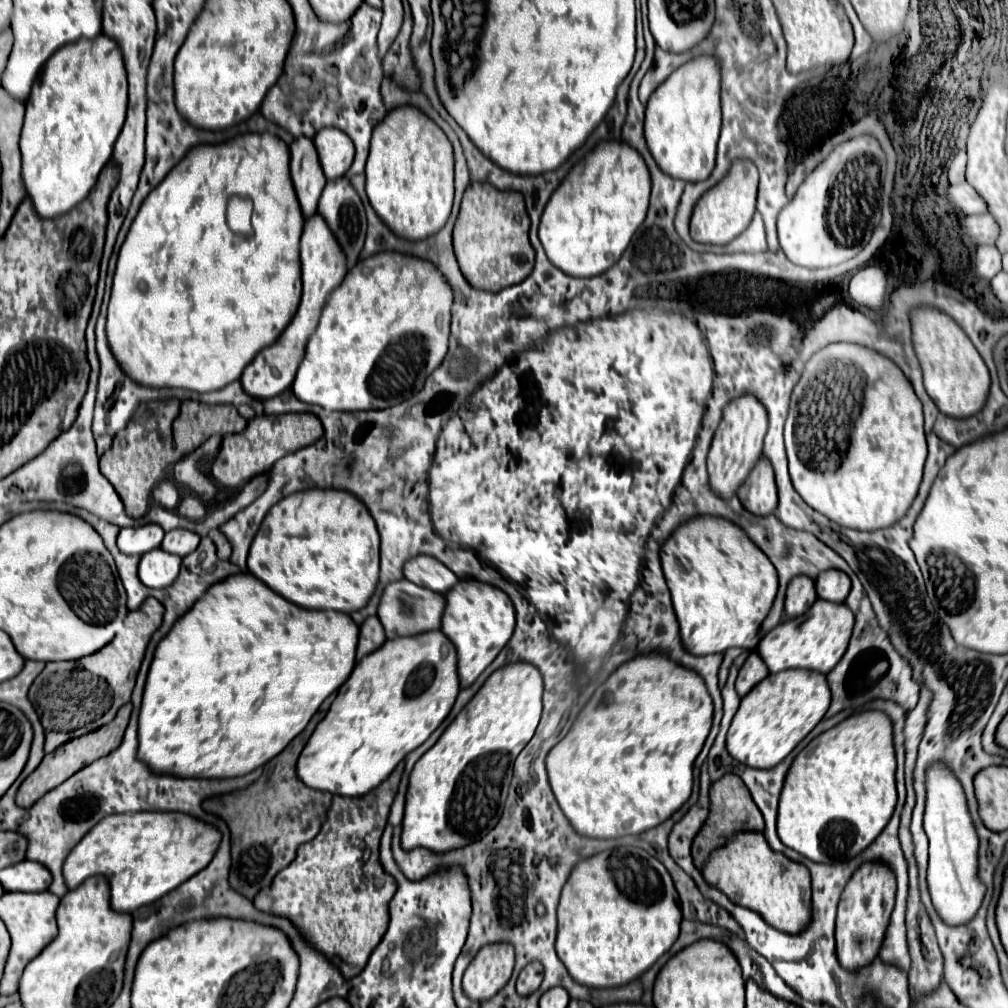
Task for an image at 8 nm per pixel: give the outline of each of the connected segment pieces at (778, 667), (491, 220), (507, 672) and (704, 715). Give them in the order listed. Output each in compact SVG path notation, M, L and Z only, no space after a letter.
M814 601L808 613L786 619L778 623L764 639L758 643L758 655L768 665L770 673L778 673L784 669L814 669L820 673L828 673L836 667L836 663L846 653L850 635L854 627L854 613L846 603L832 605L832 601Z
M470 183L464 191L460 213L454 225L454 251L464 277L478 289L500 291L502 287L524 281L534 267L534 249L528 239L530 217L524 207L524 197L518 191L498 191L490 183Z
M526 661L508 663L496 669L478 693L468 701L468 705L456 715L456 719L448 725L442 737L430 747L414 765L410 773L408 793L406 793L406 811L402 821L402 847L406 851L414 847L426 847L432 851L448 851L456 847L464 847L470 841L480 839L490 827L496 825L500 817L500 795L504 793L504 801L508 795L510 779L512 779L512 763L518 753L526 747L526 743L534 737L534 731L542 713L542 675L538 667Z
M664 653L636 657L616 667L616 671L596 687L568 735L546 755L550 787L560 809L580 835L598 839L614 839L628 833L638 835L660 825L690 797L692 763L698 757L710 727L712 697L696 671L664 659Z

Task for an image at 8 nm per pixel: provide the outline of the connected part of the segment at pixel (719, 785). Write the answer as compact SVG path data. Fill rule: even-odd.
M726 773L722 779L718 779L710 785L710 813L708 813L708 819L704 821L700 833L692 841L692 857L694 857L696 867L702 869L702 863L708 859L710 851L724 845L728 841L728 837L732 837L732 833L750 831L750 829L752 831L762 831L764 829L762 813L758 811L756 803L752 801L744 781L738 775ZM720 791L726 791L726 793L720 793Z

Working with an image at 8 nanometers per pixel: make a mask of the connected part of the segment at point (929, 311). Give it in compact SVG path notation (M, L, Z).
M916 307L910 313L912 345L924 373L924 387L934 399L938 409L950 417L968 417L980 411L986 403L990 373L980 353L968 339L968 335L940 309Z

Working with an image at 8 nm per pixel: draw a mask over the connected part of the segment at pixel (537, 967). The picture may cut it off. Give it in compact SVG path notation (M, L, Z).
M530 961L522 971L520 971L520 977L518 977L518 983L516 983L516 989L520 995L530 995L534 993L540 983L542 983L542 973L544 973L544 967L540 961Z

